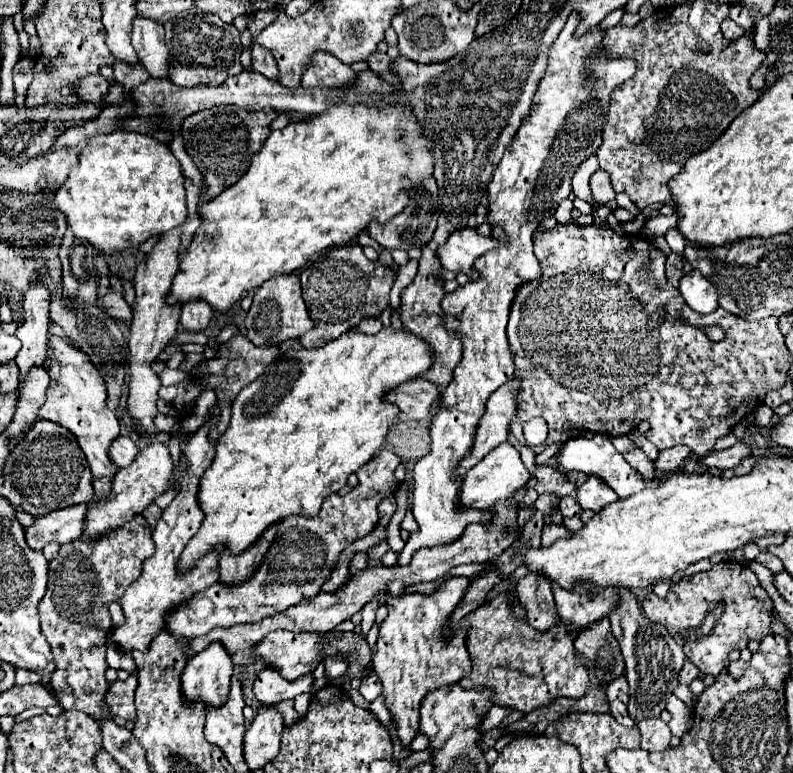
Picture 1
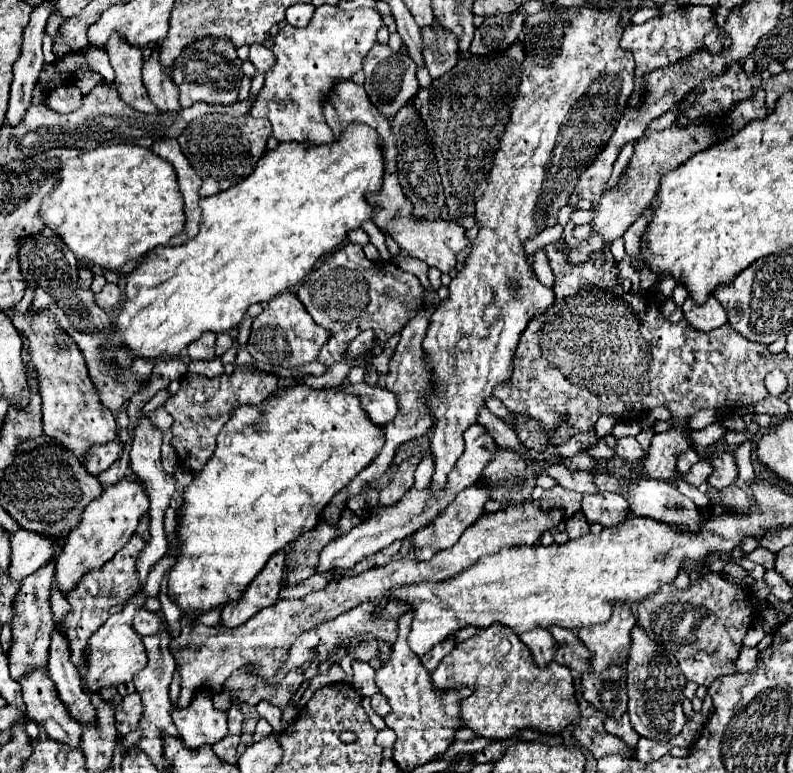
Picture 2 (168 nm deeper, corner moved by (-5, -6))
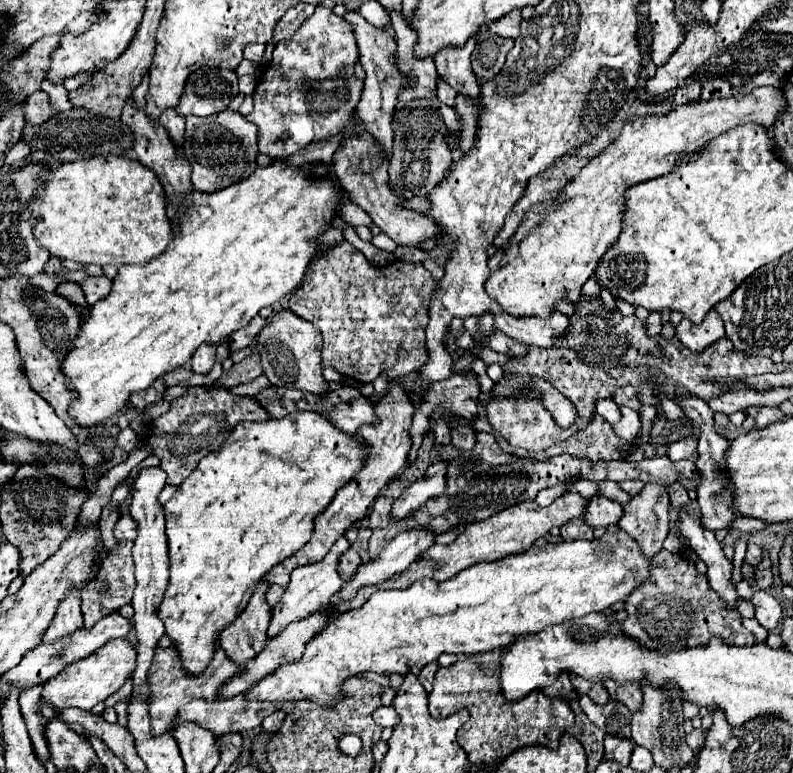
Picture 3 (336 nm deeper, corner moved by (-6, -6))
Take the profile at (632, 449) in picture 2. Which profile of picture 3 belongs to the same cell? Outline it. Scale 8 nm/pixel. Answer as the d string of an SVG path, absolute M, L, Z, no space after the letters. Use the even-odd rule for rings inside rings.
M621 407L621 413L623 413L623 419L619 423L613 425L613 431L615 435L619 435L623 441L627 443L633 443L641 431L641 419L639 419L639 413L629 409L629 407Z

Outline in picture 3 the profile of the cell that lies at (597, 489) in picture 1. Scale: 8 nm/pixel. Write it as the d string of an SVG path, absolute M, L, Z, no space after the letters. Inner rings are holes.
M599 495L591 497L589 503L587 503L587 509L585 509L585 523L589 527L609 527L609 525L617 525L619 519L623 515L623 507L621 503L617 501L609 501L609 499L603 499Z

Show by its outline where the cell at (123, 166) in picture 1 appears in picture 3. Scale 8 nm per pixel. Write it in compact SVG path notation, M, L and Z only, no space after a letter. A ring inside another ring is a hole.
M95 155L91 159L79 159L59 165L39 199L33 203L31 225L39 245L49 249L51 255L81 261L85 265L95 263L101 267L145 263L161 255L167 249L167 243L173 239L163 185L149 167L143 167L143 163L125 155Z

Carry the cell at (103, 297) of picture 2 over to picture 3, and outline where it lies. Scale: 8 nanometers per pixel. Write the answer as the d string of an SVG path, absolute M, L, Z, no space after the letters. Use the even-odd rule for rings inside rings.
M87 277L81 283L87 305L93 305L93 303L105 299L105 295L109 295L109 291L111 291L111 283L113 283L113 279L109 279L109 277Z

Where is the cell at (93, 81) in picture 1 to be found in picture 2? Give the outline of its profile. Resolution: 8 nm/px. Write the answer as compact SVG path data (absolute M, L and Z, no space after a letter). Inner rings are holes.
M68 85L68 87L56 87L48 91L46 103L52 111L56 113L70 113L74 109L78 109L78 103L82 99L82 93L76 85Z

